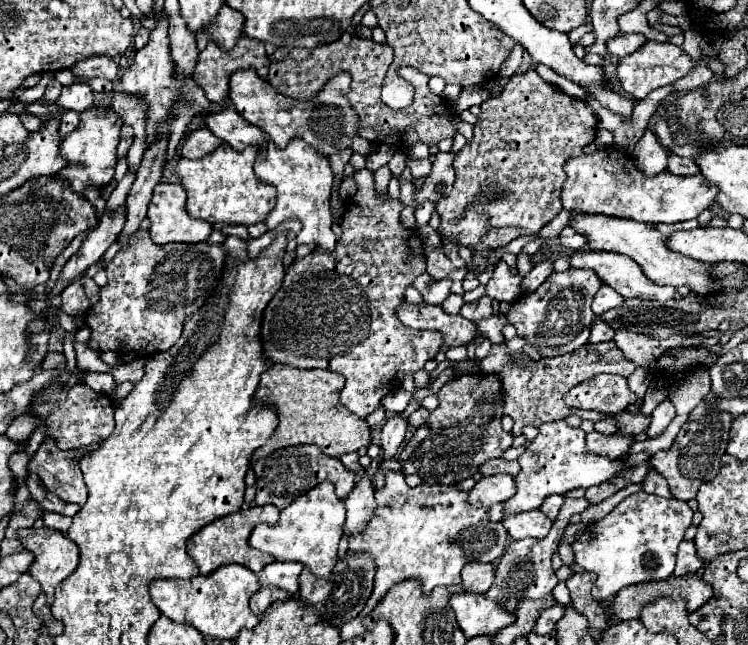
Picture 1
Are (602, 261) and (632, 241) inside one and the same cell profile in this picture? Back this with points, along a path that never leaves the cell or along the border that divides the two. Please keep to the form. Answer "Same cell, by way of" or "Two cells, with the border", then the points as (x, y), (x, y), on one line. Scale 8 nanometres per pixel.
Two cells, with the border (586, 250), (613, 252), (629, 256), (652, 282), (662, 286), (673, 286), (677, 289)

